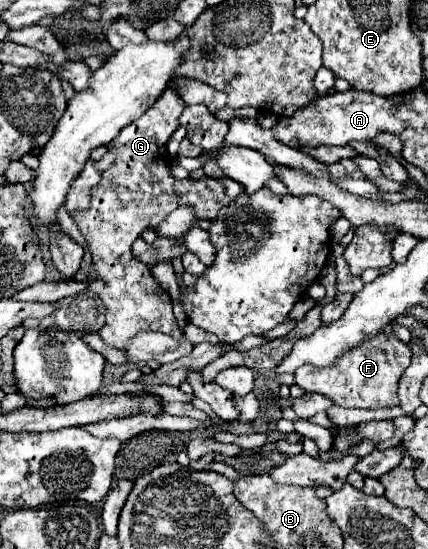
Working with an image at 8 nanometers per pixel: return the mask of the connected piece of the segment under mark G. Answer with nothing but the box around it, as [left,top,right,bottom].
[74,87,244,349]

